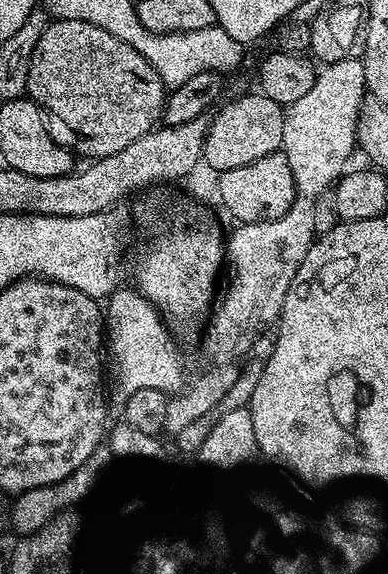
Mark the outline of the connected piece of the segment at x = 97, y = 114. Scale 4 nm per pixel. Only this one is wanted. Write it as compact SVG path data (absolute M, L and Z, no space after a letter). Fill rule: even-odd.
M54 20L46 25L40 40L36 40L36 48L28 64L26 94L47 115L59 117L76 135L83 139L86 137L87 148L94 153L95 159L99 159L124 152L132 140L159 125L168 88L160 80L160 72L156 72L156 68L136 52L136 48L124 44L124 40L116 40L112 32L96 28L96 24L84 24L84 20Z

